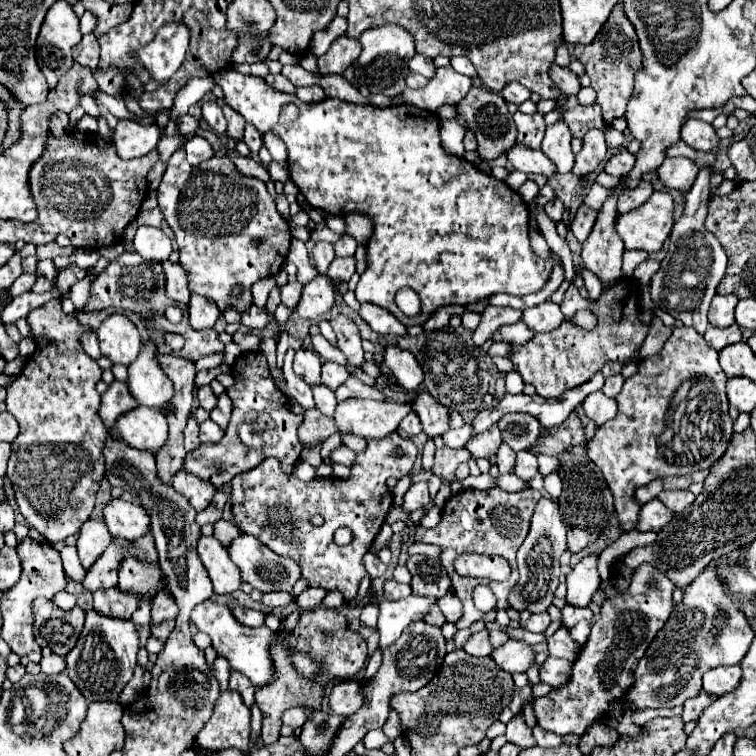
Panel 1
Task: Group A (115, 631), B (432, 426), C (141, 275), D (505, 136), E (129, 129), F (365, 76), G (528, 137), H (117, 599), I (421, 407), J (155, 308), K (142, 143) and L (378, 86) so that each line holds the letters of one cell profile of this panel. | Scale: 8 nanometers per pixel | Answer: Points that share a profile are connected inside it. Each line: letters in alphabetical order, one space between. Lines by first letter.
A
B I
C J
D
E K
F L
G
H

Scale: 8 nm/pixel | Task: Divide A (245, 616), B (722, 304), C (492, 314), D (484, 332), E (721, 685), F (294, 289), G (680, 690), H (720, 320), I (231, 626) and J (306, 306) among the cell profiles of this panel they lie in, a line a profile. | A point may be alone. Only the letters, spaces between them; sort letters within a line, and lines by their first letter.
A
B H
C D
E
F
G
I
J

